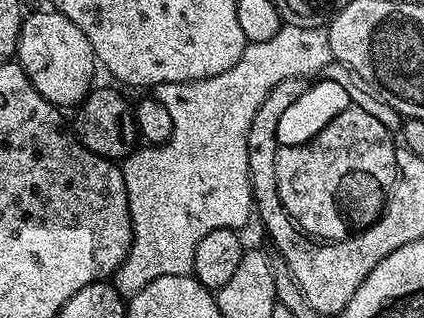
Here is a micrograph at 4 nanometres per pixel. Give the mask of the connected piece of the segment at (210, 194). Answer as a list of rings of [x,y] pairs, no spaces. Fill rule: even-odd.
[[[284,24],[277,34],[273,34],[273,38],[269,38],[269,42],[248,44],[241,58],[237,58],[237,66],[225,70],[225,74],[204,80],[190,80],[184,84],[169,82],[155,85],[154,99],[159,100],[165,110],[169,110],[169,118],[173,118],[173,130],[164,144],[136,147],[121,164],[131,215],[131,249],[113,277],[113,283],[122,296],[136,296],[145,290],[145,286],[149,286],[149,282],[162,276],[192,275],[197,242],[201,242],[209,230],[243,230],[251,216],[253,220],[247,153],[247,135],[253,114],[257,114],[261,102],[265,102],[268,94],[281,82],[316,77],[319,74],[317,72],[327,63],[332,63],[332,60],[329,38],[323,28]]]

